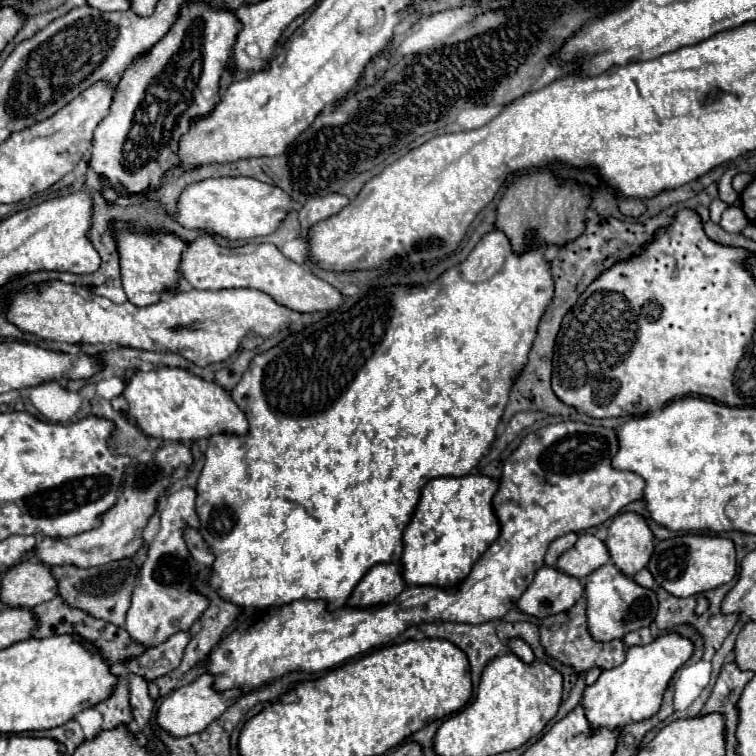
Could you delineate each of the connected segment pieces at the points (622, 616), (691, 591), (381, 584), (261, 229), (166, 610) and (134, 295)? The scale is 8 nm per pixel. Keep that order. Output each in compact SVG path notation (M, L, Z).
M612 561L596 569L584 579L586 597L588 597L588 625L592 637L598 641L622 639L626 633L646 627L654 621L658 609L658 597L652 589L638 585L632 577L624 575Z
M684 533L666 541L658 541L648 569L656 579L660 579L668 593L676 597L690 597L724 585L736 575L736 547L726 537Z
M378 563L356 585L356 589L354 589L348 605L378 605L380 601L392 601L404 589L406 589L406 581L402 577L402 565L400 563Z
M220 177L188 185L178 199L174 219L186 229L202 229L228 241L246 241L276 231L290 205L292 199L274 185L264 185L252 177Z
M192 487L174 489L166 505L160 509L160 531L148 547L148 557L140 571L140 581L132 593L132 605L126 617L126 631L134 641L140 641L148 647L160 645L170 635L190 629L200 613L208 607L208 597L194 589L194 579L204 571L204 565L194 563L194 557L188 553L184 531L186 527L198 529L200 519L196 513L196 491Z
M116 223L114 229L116 229L116 243L118 243L118 253L120 253L120 265L122 265L122 285L130 303L138 307L154 305L156 301L162 299L166 291L174 291L180 285L182 281L180 257L186 245L176 235L132 233L122 223Z

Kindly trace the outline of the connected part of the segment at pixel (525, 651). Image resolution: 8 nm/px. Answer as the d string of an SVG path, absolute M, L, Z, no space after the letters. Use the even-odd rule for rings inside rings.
M510 639L508 641L508 647L512 653L516 653L522 661L534 661L534 653L532 649L528 647L528 643L524 639Z

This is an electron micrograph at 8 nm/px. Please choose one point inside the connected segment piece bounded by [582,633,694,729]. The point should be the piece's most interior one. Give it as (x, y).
(633, 691)

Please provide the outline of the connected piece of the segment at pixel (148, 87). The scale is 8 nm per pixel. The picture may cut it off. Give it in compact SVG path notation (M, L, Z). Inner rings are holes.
M190 1L182 5L180 15L170 27L170 31L148 51L132 59L128 69L120 75L108 115L94 129L90 165L96 175L112 183L112 189L102 187L102 195L106 197L106 201L114 203L120 195L128 197L132 193L146 193L150 189L158 189L162 185L164 173L180 163L176 155L178 139L188 131L190 119L210 113L212 105L216 105L216 101L220 99L218 81L238 33L240 21L234 11L212 5L208 1Z

